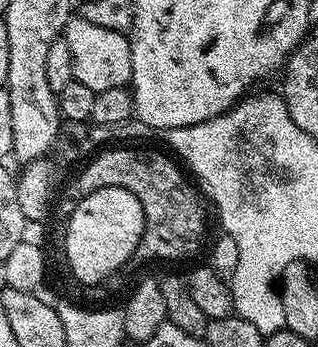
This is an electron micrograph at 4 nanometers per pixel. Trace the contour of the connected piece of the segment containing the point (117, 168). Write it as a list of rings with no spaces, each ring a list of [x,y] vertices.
[[[109,145],[96,152],[77,175],[81,195],[90,195],[104,187],[118,187],[139,197],[139,205],[143,205],[145,232],[133,254],[134,264],[153,263],[156,259],[185,259],[195,254],[205,239],[206,204],[202,192],[194,186],[190,176],[162,151],[148,151],[145,145]]]

